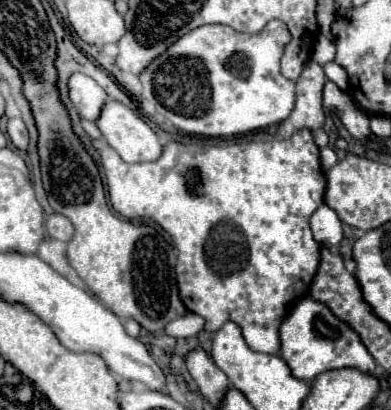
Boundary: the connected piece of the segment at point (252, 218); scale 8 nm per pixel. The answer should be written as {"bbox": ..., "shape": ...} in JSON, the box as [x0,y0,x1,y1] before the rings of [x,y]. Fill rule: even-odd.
{"bbox":[92,130,326,354],"shape":[[[300,130],[294,136],[290,136],[288,140],[270,140],[270,142],[248,142],[248,144],[232,144],[232,146],[212,146],[208,150],[202,152],[186,152],[182,144],[168,144],[164,148],[164,154],[156,160],[156,162],[140,162],[140,164],[126,164],[116,150],[112,150],[110,146],[102,144],[100,140],[92,140],[92,146],[98,150],[100,154],[100,164],[104,168],[106,174],[106,184],[108,184],[108,194],[112,200],[112,208],[122,214],[128,220],[134,218],[146,218],[156,222],[158,226],[162,226],[174,240],[174,246],[178,248],[178,264],[176,264],[176,280],[178,280],[178,290],[180,290],[180,298],[184,302],[184,306],[202,316],[206,320],[204,330],[206,332],[216,332],[222,328],[224,322],[232,320],[238,322],[238,326],[242,326],[242,336],[246,338],[246,344],[250,346],[250,350],[254,352],[264,352],[264,354],[278,354],[280,350],[280,342],[278,342],[278,326],[282,322],[282,318],[286,316],[286,310],[290,310],[294,306],[294,302],[298,302],[296,298],[304,298],[306,288],[310,286],[318,262],[320,262],[320,244],[312,238],[310,232],[310,216],[312,212],[324,202],[324,190],[326,190],[326,178],[324,172],[320,168],[320,150],[312,140],[312,132],[310,130]]]}

